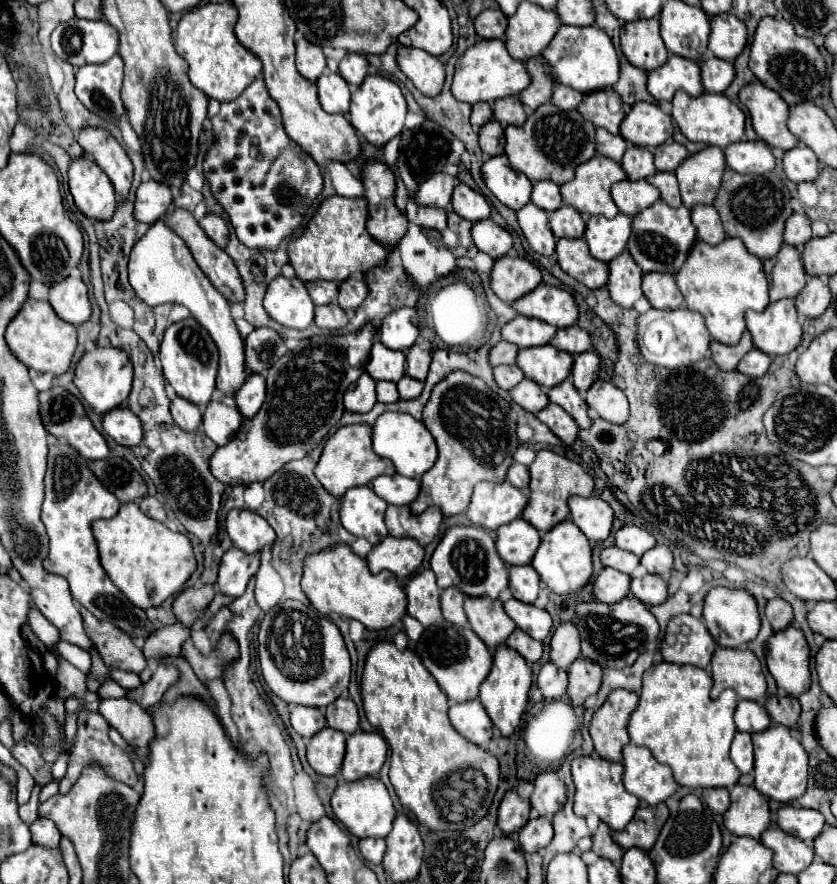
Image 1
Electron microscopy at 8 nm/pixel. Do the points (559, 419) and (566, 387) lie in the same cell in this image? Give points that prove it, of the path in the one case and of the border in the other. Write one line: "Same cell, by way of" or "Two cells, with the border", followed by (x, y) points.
Two cells, with the border (551, 402), (560, 405), (562, 409), (565, 409), (572, 415), (574, 421), (578, 424), (579, 430)

